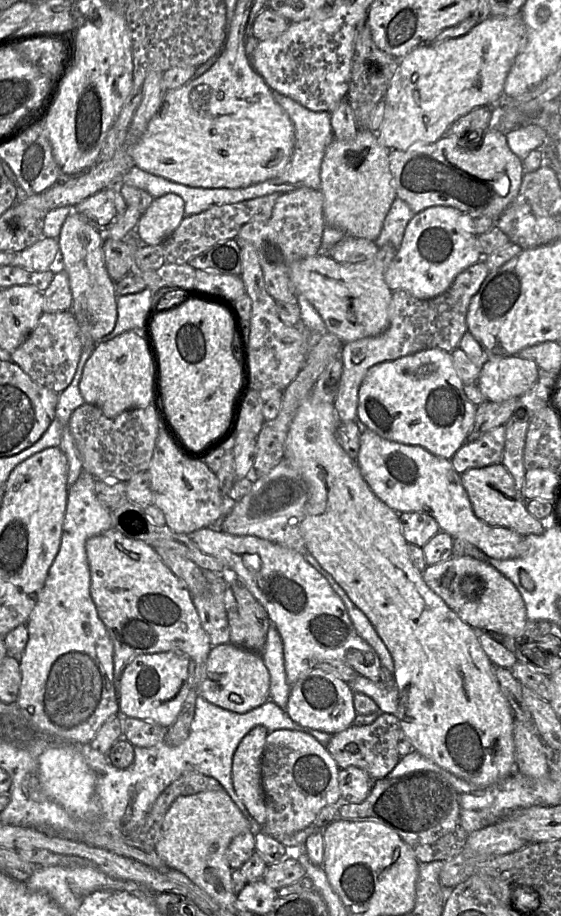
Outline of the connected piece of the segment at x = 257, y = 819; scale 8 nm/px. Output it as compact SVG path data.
M256 726L251 729L239 743L232 760L232 782L234 790L251 816L249 820L261 826L267 820L265 794L261 776L261 762L268 733L264 726Z

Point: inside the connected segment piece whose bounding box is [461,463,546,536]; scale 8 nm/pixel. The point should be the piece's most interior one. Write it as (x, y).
(492, 492)

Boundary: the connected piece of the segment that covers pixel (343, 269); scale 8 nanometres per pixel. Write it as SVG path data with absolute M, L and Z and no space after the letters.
M391 245L379 248L373 260L349 264L320 254L293 262L290 280L297 296L303 296L318 312L327 331L344 343L383 333L389 326L389 306L392 291L384 280L387 267L396 256L397 249Z

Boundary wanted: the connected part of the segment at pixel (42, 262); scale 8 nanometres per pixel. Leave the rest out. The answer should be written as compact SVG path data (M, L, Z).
M43 238L29 248L16 251L11 266L18 266L34 272L47 271L58 250L59 245L56 238Z

